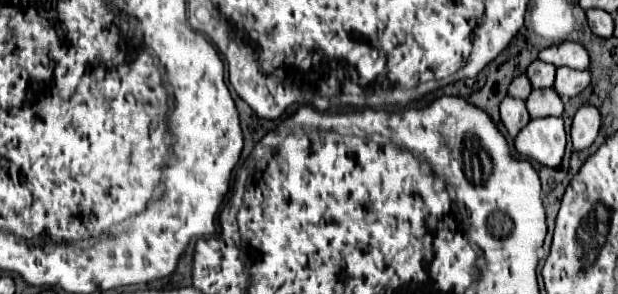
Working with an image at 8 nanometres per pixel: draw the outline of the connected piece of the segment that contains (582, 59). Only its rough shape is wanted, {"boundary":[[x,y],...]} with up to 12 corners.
{"boundary":[[563,41],[539,53],[557,67],[587,69],[589,53],[577,41]]}

